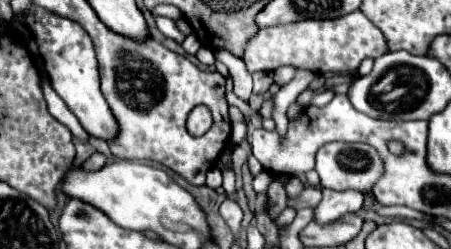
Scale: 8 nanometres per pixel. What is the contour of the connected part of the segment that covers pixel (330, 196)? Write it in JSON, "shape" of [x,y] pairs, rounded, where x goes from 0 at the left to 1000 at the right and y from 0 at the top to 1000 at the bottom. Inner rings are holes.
{"shape":[[[718,763],[718,795],[701,835],[701,892],[732,900],[763,859],[785,859],[803,835],[807,779],[798,763]]]}

